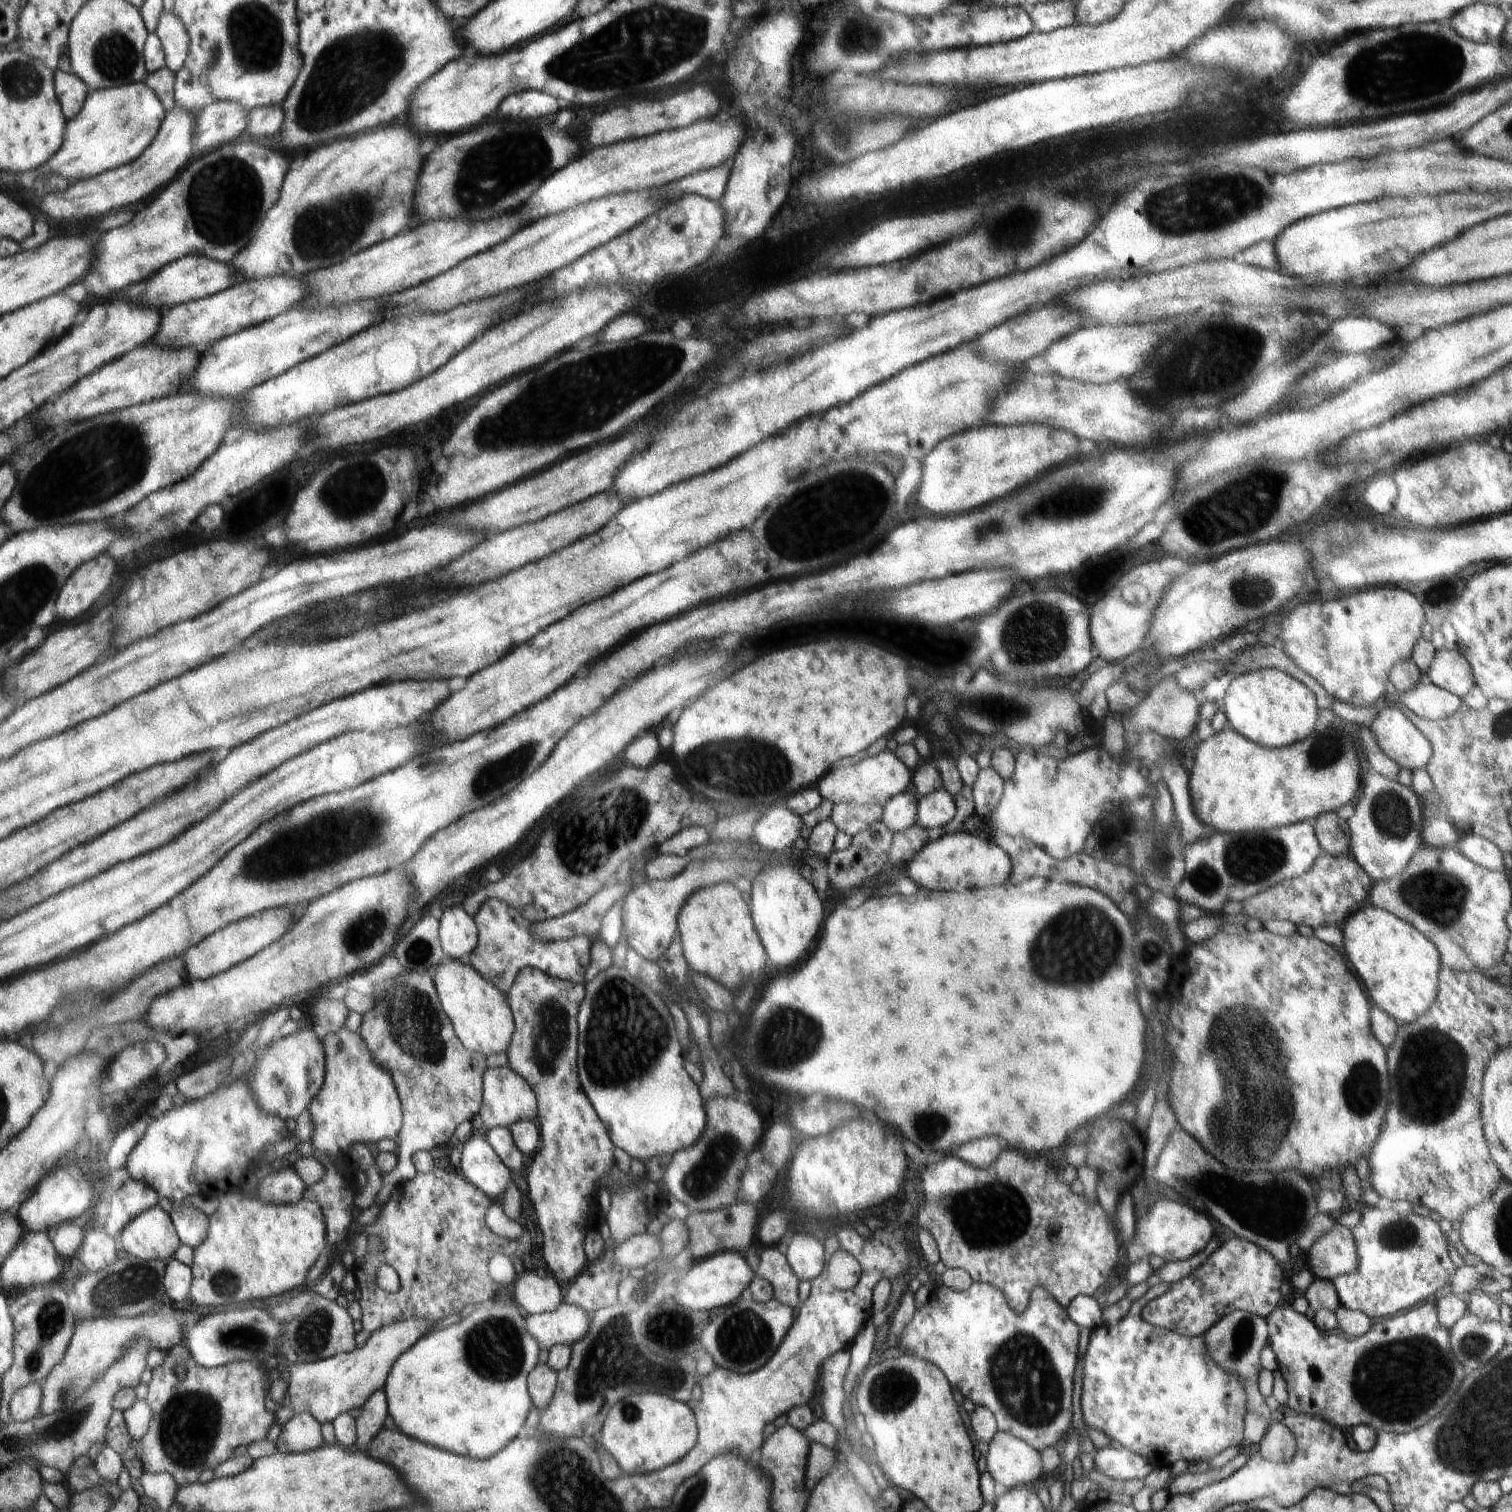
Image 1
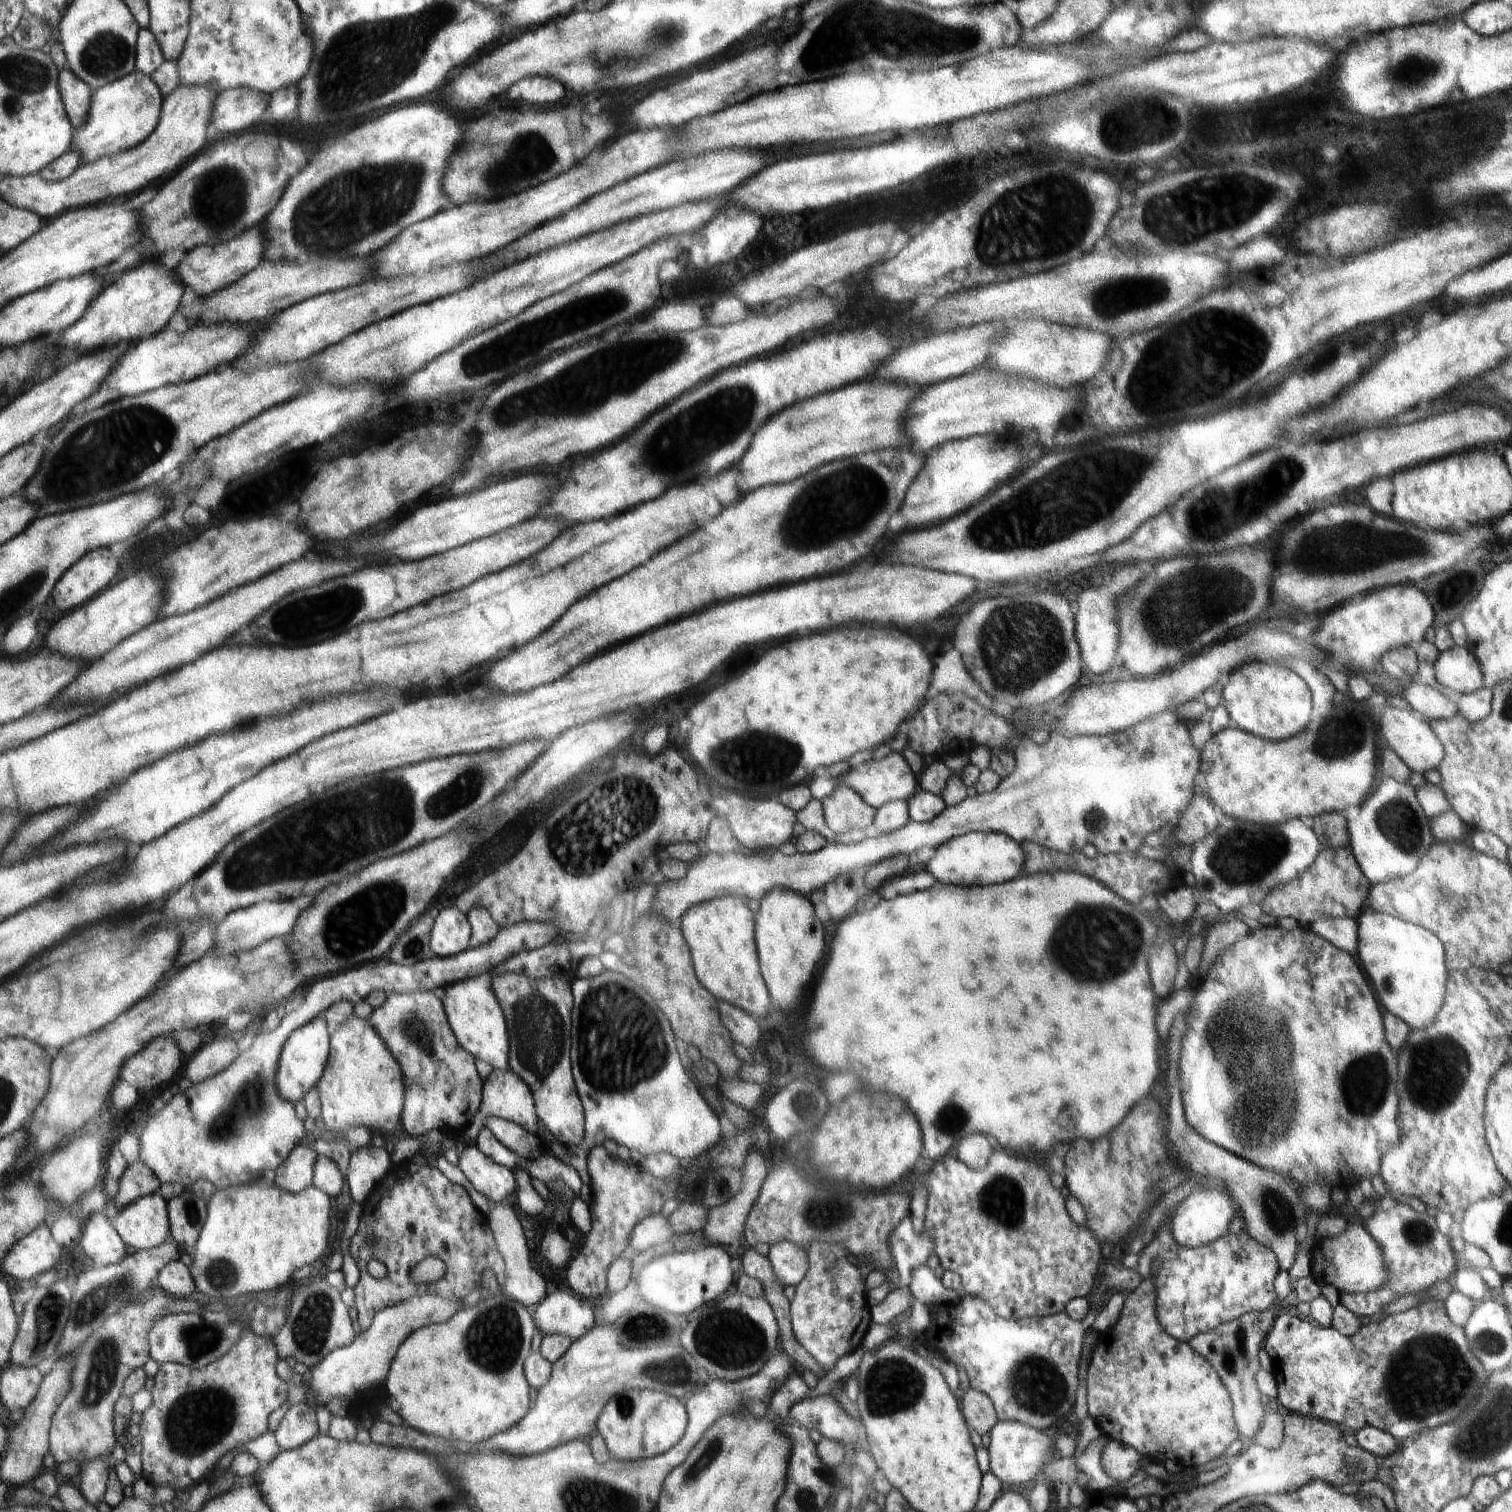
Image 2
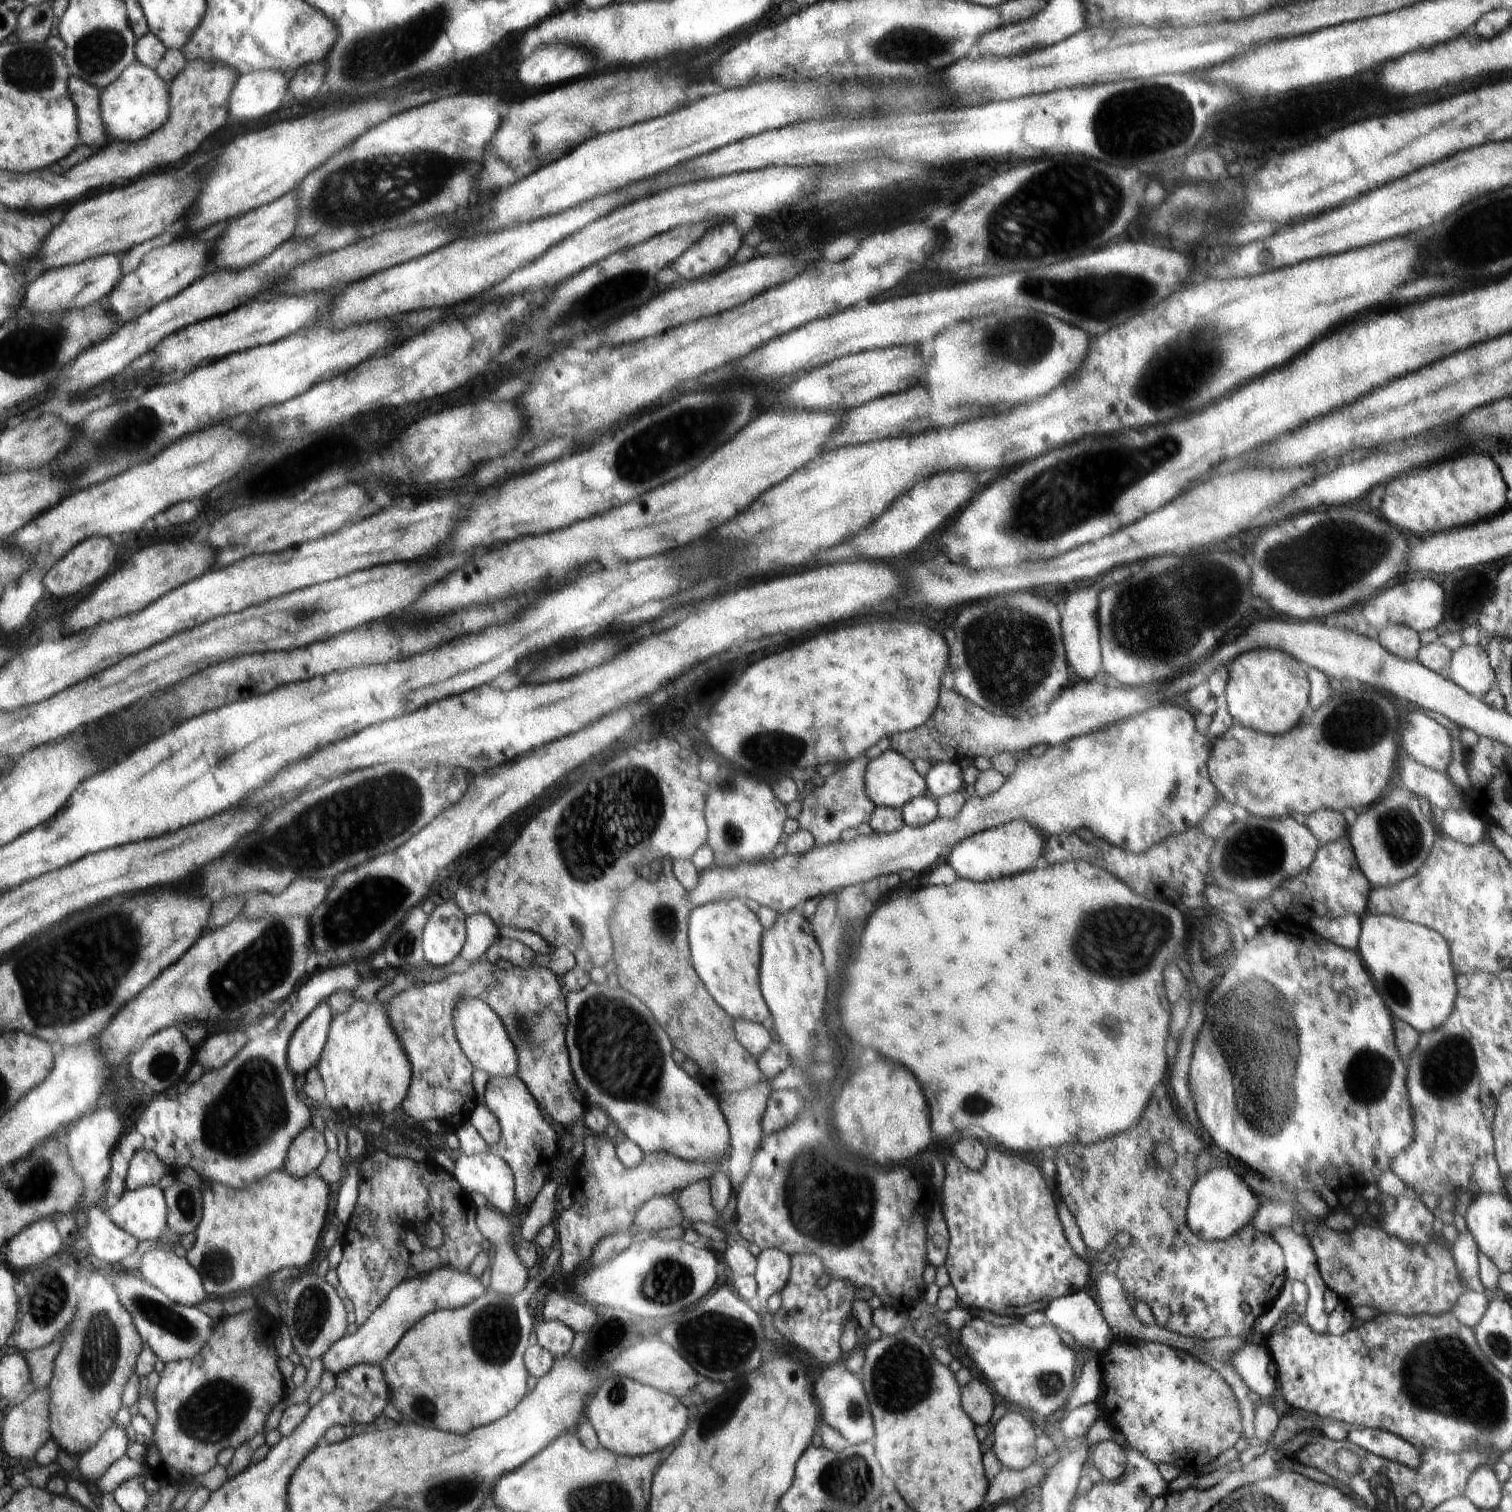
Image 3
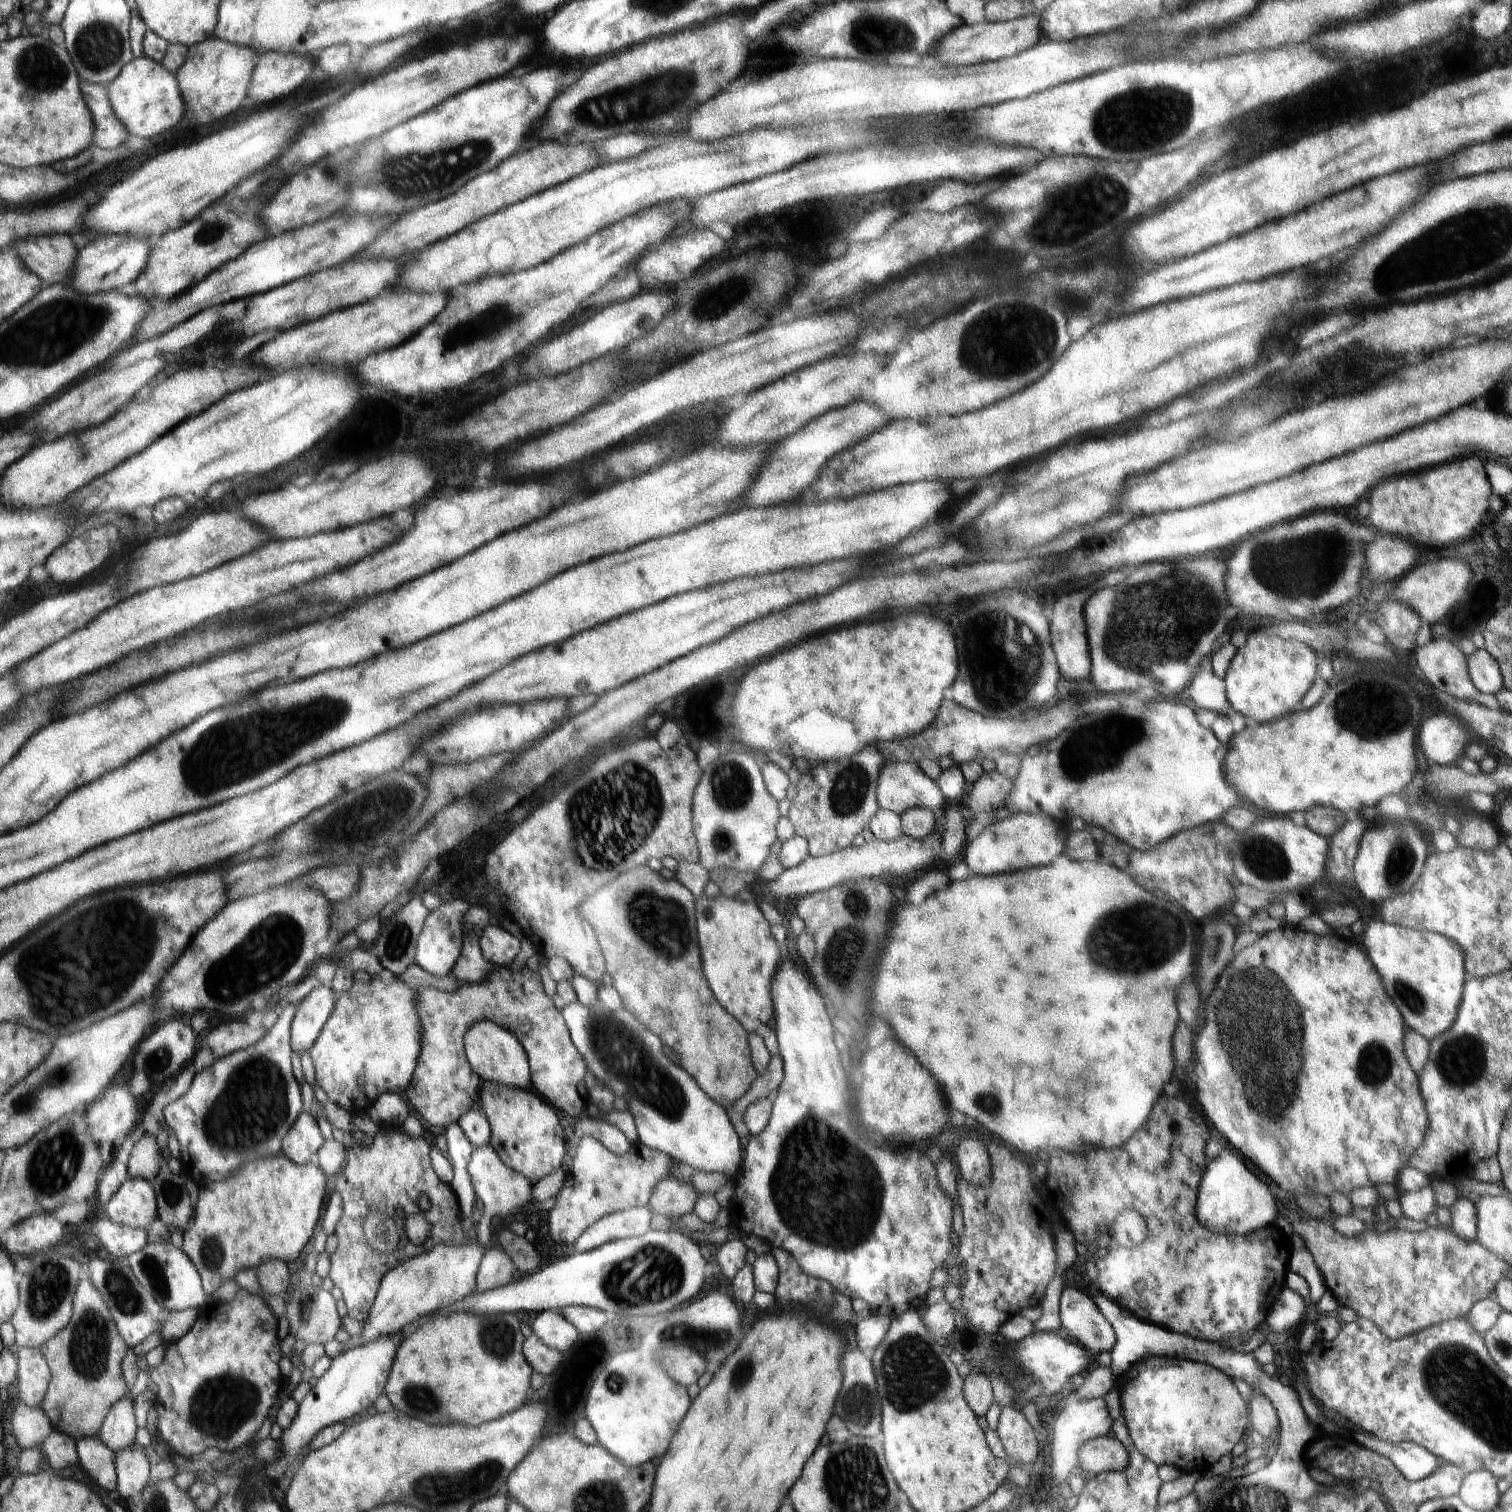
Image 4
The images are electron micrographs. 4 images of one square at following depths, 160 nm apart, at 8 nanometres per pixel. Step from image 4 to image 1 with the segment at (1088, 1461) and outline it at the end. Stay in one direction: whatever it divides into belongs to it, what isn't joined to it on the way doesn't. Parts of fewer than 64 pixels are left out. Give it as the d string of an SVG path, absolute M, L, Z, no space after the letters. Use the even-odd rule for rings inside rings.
M1117 1445L1098 1449L1093 1460L1094 1468L1117 1481L1143 1479L1154 1467L1146 1457Z

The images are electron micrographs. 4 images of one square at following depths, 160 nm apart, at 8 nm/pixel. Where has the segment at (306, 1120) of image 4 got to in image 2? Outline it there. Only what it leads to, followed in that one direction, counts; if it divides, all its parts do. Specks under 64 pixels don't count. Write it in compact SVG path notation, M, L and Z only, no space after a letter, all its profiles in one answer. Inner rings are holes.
M298 1145L284 1164L275 1170L275 1185L292 1194L298 1194L314 1184L317 1154L310 1146Z

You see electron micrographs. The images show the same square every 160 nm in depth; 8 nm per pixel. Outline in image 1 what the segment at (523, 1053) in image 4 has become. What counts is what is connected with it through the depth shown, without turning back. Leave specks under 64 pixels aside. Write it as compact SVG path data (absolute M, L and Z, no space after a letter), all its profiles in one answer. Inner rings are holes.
M446 957L442 964L431 971L438 991L439 1001L443 1005L448 1018L454 1024L455 1033L460 1042L468 1050L488 1055L503 1053L512 1032L515 1032L515 1022L512 1022L510 1008L504 996L469 963Z

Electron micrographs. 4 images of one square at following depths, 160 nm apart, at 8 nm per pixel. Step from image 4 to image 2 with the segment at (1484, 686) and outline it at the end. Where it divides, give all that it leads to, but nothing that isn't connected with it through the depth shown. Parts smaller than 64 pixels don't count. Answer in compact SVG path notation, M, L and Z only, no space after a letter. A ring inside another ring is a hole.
M1454 646L1438 655L1433 664L1435 680L1444 688L1468 694L1483 686L1483 671L1468 647Z

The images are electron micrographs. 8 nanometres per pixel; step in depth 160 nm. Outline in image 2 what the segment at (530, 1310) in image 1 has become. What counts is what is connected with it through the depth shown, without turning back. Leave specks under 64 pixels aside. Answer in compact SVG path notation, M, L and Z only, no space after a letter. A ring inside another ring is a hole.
M507 1203L495 1204L491 1206L488 1220L491 1222L492 1234L496 1235L496 1242L500 1254L506 1262L507 1280L501 1288L501 1292L516 1299L518 1302L524 1303L524 1306L536 1306L542 1302L546 1296L546 1282L544 1278L532 1270L530 1266L530 1250L526 1246L526 1238L524 1238L524 1230L520 1226L520 1220L516 1216L516 1212L510 1208Z

